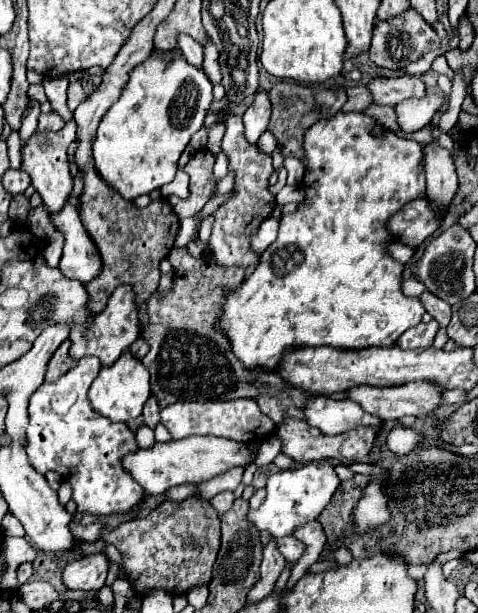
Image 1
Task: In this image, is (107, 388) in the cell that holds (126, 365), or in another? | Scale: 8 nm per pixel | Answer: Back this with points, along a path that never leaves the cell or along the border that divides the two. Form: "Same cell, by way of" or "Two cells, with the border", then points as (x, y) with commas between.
Same cell, by way of (114, 375)

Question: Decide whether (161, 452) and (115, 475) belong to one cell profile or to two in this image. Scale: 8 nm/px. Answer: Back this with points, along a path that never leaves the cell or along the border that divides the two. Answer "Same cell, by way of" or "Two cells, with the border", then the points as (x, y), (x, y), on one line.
Two cells, with the border (139, 448), (123, 458), (123, 466), (134, 478), (134, 481), (137, 481), (142, 486), (146, 495)

